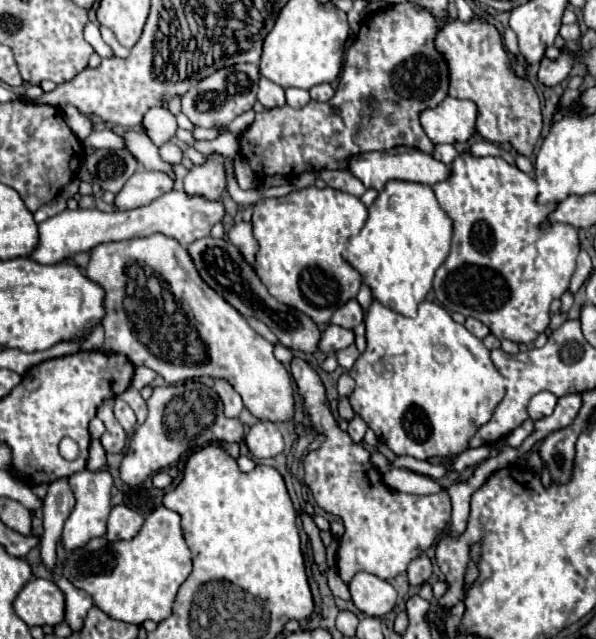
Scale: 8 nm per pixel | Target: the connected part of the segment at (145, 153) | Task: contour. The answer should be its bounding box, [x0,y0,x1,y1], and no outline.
[124,131,174,177]

